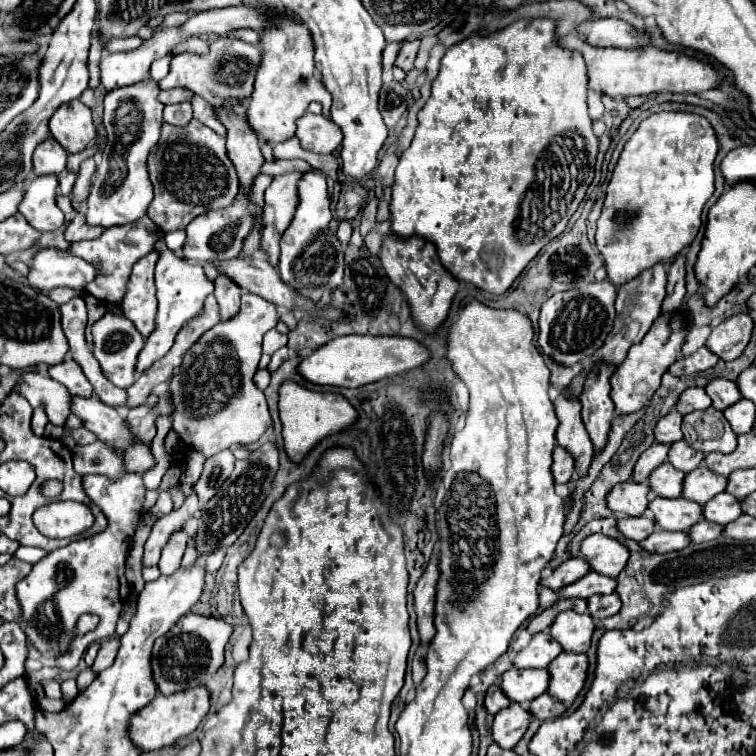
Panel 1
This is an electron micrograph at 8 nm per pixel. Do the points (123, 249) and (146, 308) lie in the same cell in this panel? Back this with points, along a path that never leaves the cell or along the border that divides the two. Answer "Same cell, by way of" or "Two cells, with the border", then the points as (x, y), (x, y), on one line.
Two cells, with the border (118, 308), (125, 295), (126, 285), (136, 261), (153, 252)

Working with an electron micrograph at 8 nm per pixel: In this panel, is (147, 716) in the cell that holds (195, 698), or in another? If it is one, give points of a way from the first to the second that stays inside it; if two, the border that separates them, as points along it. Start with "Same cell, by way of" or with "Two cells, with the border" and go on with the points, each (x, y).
Same cell, by way of (171, 702)

